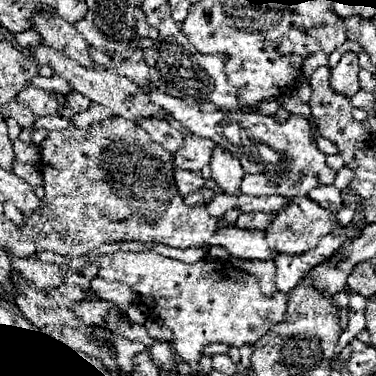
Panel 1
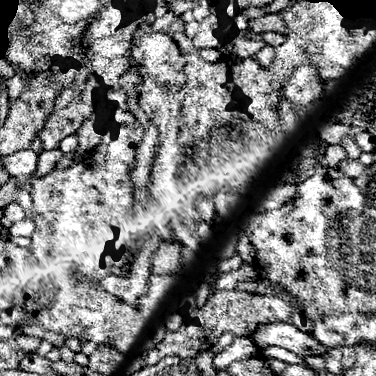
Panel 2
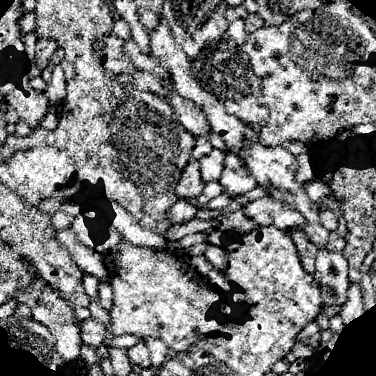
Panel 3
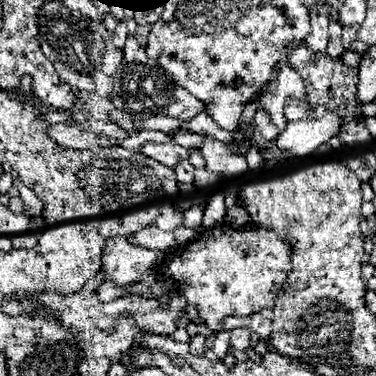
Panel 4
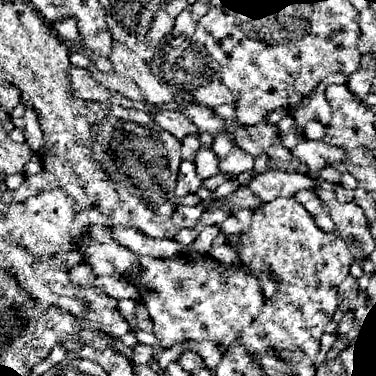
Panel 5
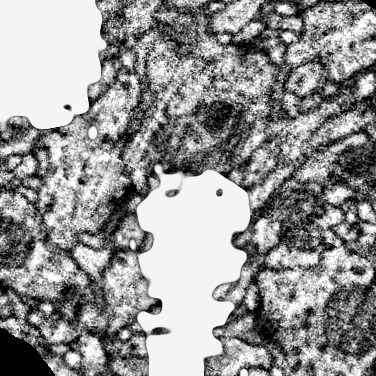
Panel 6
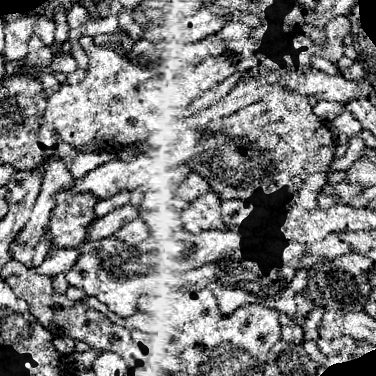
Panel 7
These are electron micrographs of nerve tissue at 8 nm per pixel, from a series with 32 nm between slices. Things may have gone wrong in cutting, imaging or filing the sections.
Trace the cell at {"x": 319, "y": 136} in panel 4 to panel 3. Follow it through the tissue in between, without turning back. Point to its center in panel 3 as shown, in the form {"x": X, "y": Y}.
{"x": 316, "y": 191}

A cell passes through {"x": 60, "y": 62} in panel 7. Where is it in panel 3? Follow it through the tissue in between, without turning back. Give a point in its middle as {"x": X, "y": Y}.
{"x": 138, "y": 355}

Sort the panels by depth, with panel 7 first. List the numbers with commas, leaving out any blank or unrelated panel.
7, 1, 6, 2, 3, 5, 4

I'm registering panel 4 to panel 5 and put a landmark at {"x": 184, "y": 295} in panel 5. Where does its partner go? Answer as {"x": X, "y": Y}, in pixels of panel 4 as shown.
{"x": 216, "y": 275}

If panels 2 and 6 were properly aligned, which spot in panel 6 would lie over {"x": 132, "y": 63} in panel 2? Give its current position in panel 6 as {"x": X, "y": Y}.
{"x": 151, "y": 27}

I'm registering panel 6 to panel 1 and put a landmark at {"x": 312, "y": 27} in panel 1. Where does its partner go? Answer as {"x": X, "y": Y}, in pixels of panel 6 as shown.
{"x": 313, "y": 365}

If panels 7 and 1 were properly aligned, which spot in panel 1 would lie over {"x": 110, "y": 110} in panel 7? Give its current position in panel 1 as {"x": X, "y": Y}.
{"x": 210, "y": 302}

